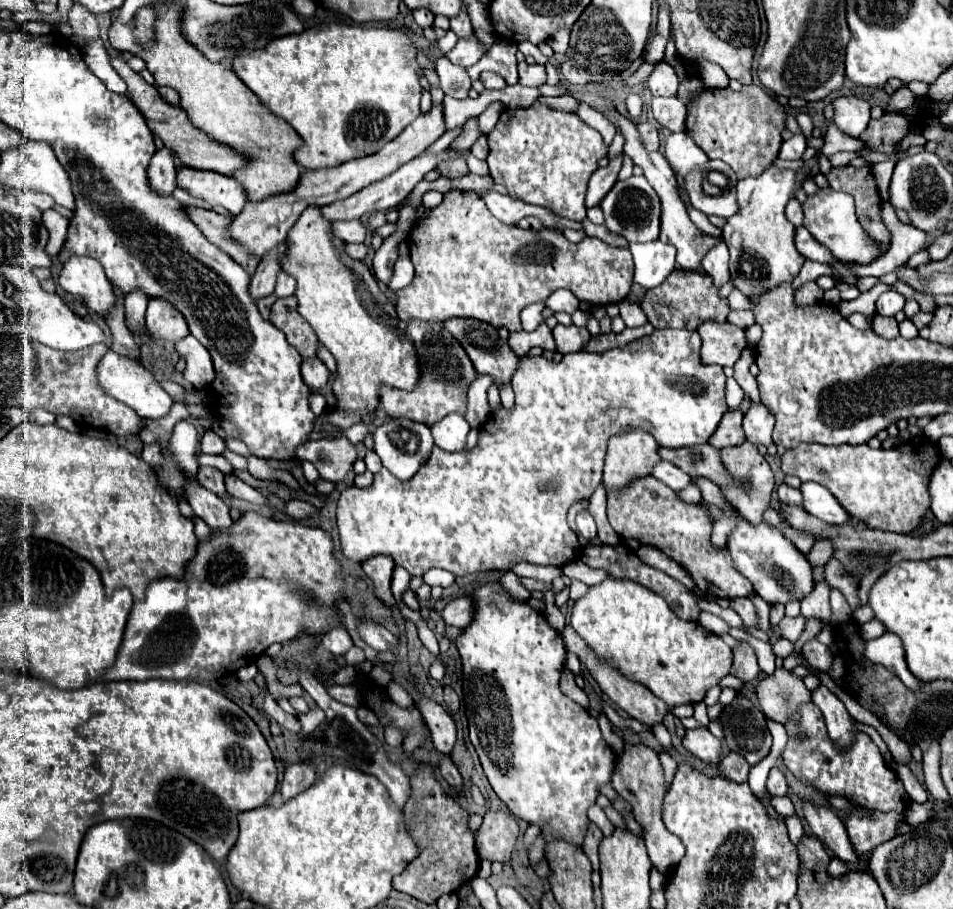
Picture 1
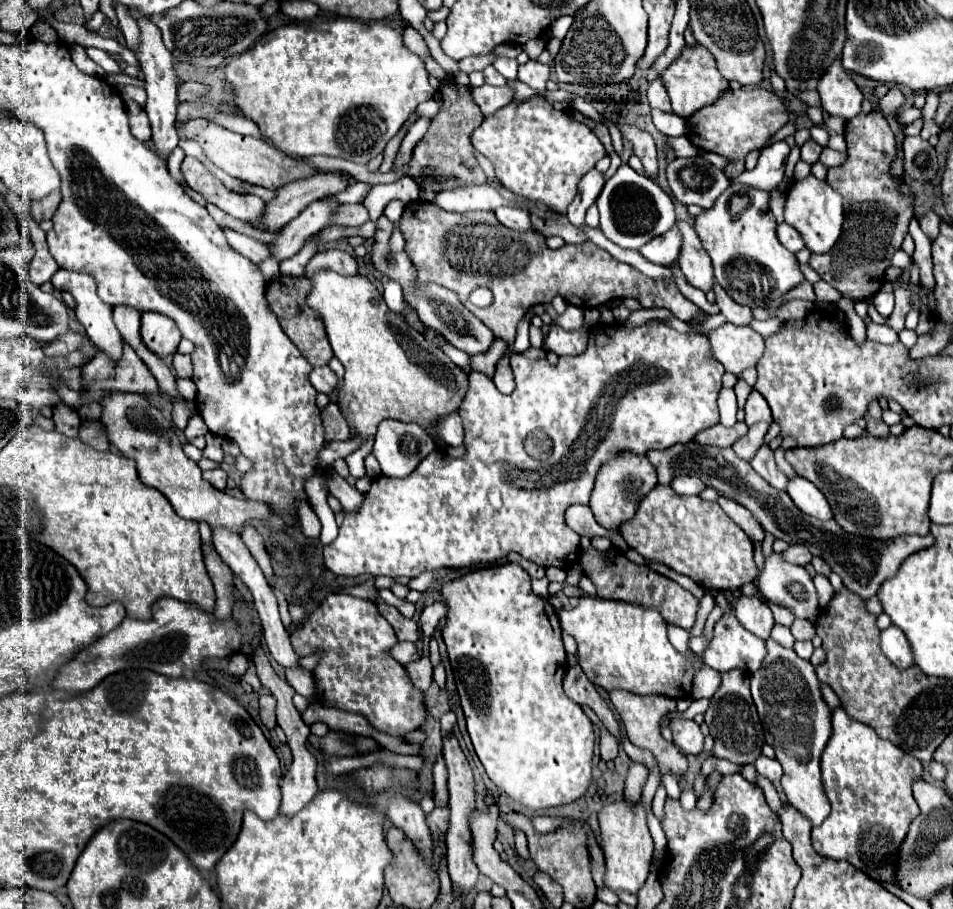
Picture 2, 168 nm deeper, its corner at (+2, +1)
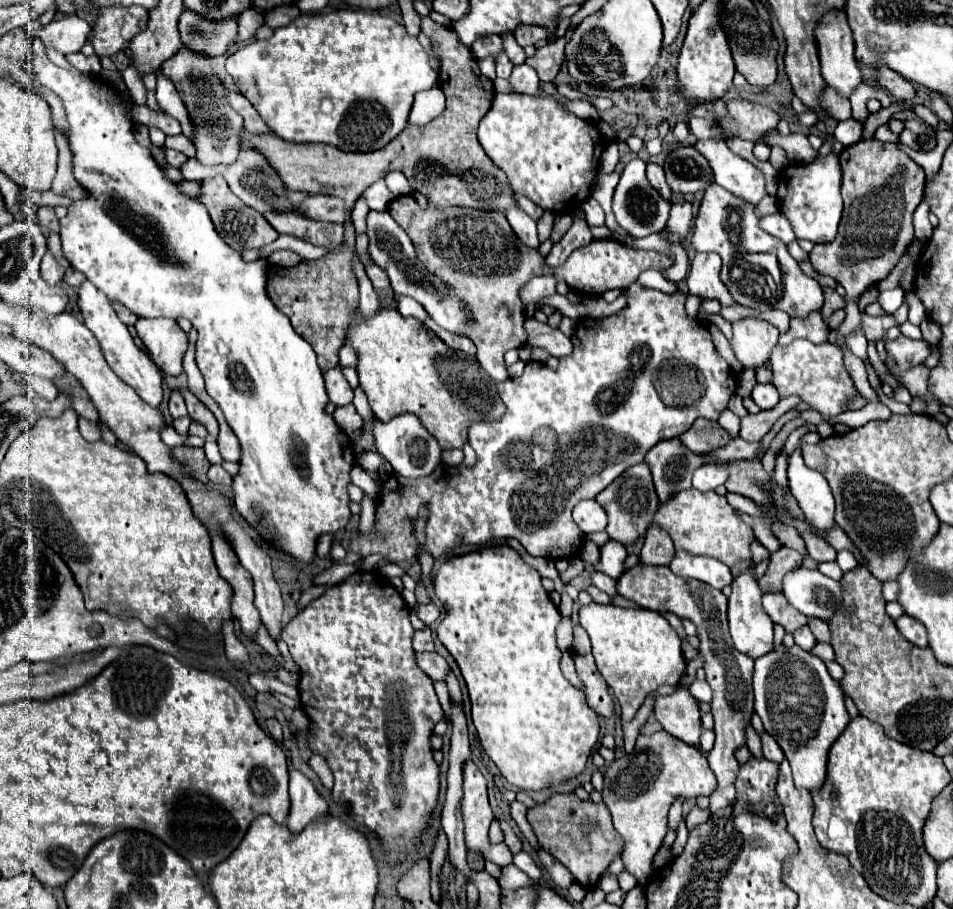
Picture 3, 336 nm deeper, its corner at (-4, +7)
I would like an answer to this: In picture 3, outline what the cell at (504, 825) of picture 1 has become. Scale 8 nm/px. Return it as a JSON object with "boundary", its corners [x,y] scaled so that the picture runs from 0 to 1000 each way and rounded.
{"boundary":[[[581,873],[571,884],[554,891],[554,904],[567,931],[590,948],[602,961],[602,968],[617,979],[625,975],[642,946],[653,939],[653,922],[644,913],[640,893],[632,882],[609,880],[604,873]]]}

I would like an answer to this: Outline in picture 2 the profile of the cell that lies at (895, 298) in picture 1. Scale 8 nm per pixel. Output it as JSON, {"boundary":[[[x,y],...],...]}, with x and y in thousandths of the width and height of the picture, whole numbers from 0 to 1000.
{"boundary":[[[921,321],[917,326],[917,337],[925,348],[934,348],[938,341],[938,323],[930,323],[930,321]]]}

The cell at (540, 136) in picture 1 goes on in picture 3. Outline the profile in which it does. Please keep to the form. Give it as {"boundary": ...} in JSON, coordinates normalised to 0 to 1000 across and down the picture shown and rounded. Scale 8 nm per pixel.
{"boundary":[[[520,103],[516,119],[504,134],[502,154],[514,176],[531,189],[544,216],[552,216],[567,229],[581,235],[600,235],[619,216],[623,196],[627,191],[630,169],[634,165],[634,150],[625,136],[590,121],[579,106],[562,108],[554,103]]]}

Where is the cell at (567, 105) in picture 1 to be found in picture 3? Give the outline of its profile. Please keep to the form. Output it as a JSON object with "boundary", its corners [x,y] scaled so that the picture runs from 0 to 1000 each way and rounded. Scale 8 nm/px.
{"boundary":[[[680,178],[678,194],[680,194],[680,198],[682,198],[682,205],[686,205],[688,211],[695,211],[695,216],[699,216],[699,220],[703,220],[705,211],[703,211],[703,207],[701,207],[699,198],[697,198],[697,187],[695,187],[695,183],[690,183],[690,180],[686,180],[686,178]]]}

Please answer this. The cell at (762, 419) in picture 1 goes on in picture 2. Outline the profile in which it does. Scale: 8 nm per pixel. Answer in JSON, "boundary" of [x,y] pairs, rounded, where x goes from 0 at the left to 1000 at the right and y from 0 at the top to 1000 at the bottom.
{"boundary":[[[793,429],[787,433],[783,447],[781,447],[781,453],[783,453],[783,466],[785,469],[791,469],[793,464],[808,464],[810,466],[810,453],[808,453],[808,447],[806,442],[802,440],[800,433],[795,433]]]}

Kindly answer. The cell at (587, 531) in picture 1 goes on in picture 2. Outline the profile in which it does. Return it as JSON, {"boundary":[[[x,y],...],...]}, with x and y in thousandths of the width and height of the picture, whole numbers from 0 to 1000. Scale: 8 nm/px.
{"boundary":[[[609,554],[598,557],[594,561],[594,576],[602,585],[607,585],[609,590],[617,590],[617,592],[621,592],[621,590],[638,590],[642,594],[642,598],[651,607],[655,607],[659,603],[659,598],[655,596],[655,592],[651,592],[651,587],[646,587],[646,585],[642,585],[642,583],[638,583],[638,581],[634,581],[634,579],[630,579],[625,574],[619,557],[609,557]]]}

